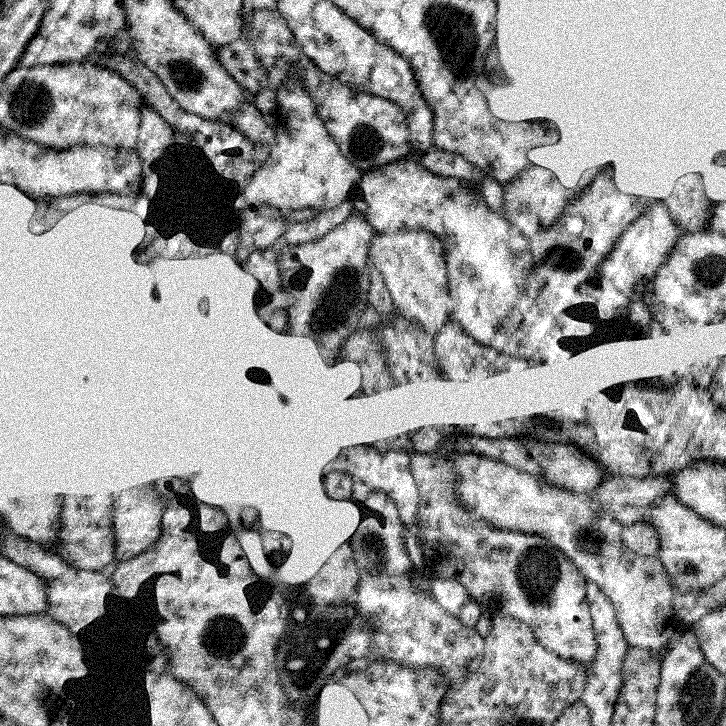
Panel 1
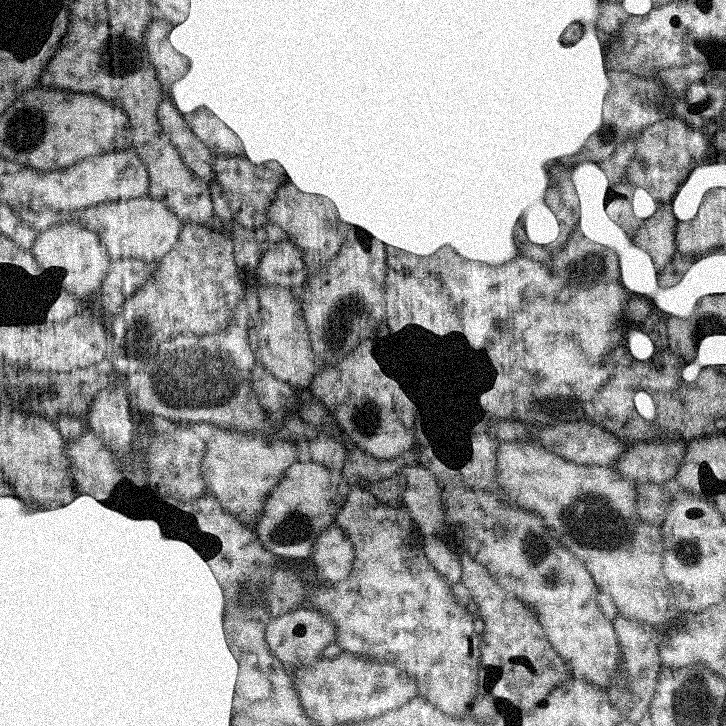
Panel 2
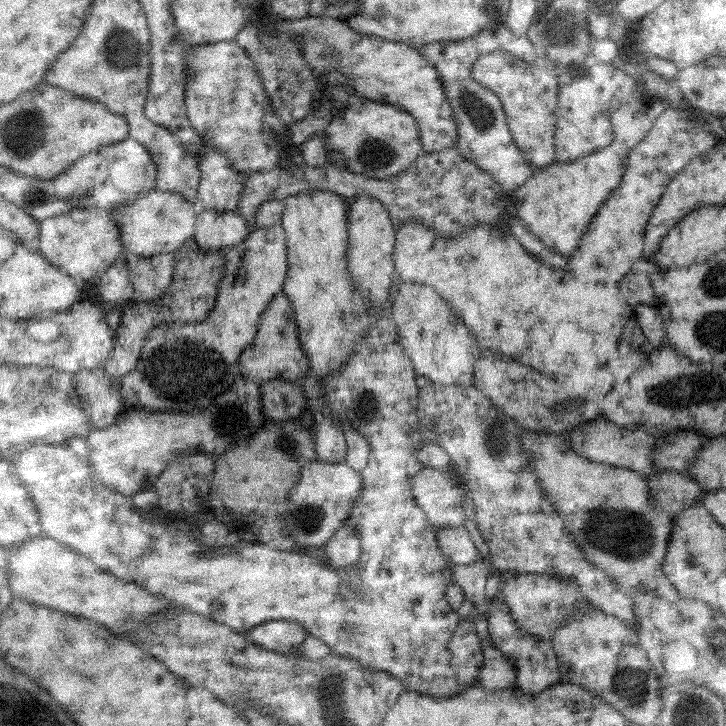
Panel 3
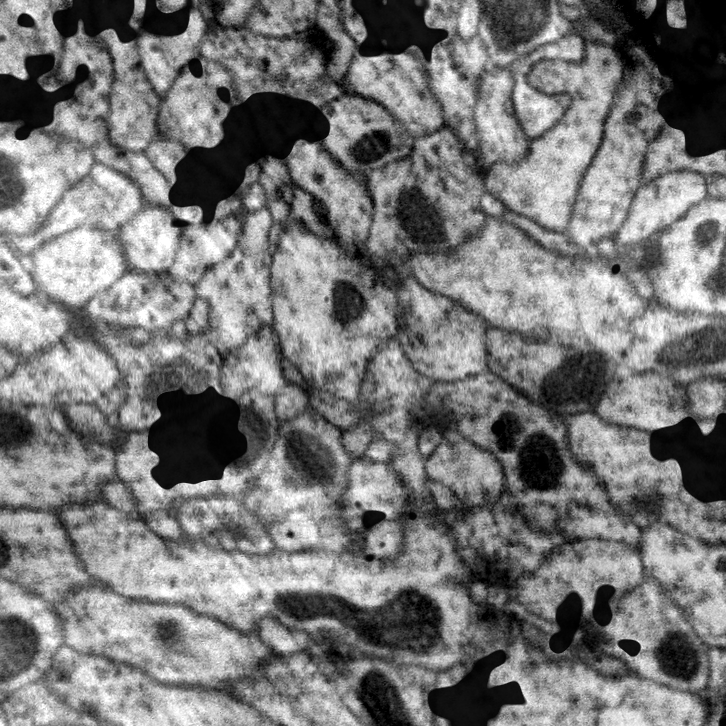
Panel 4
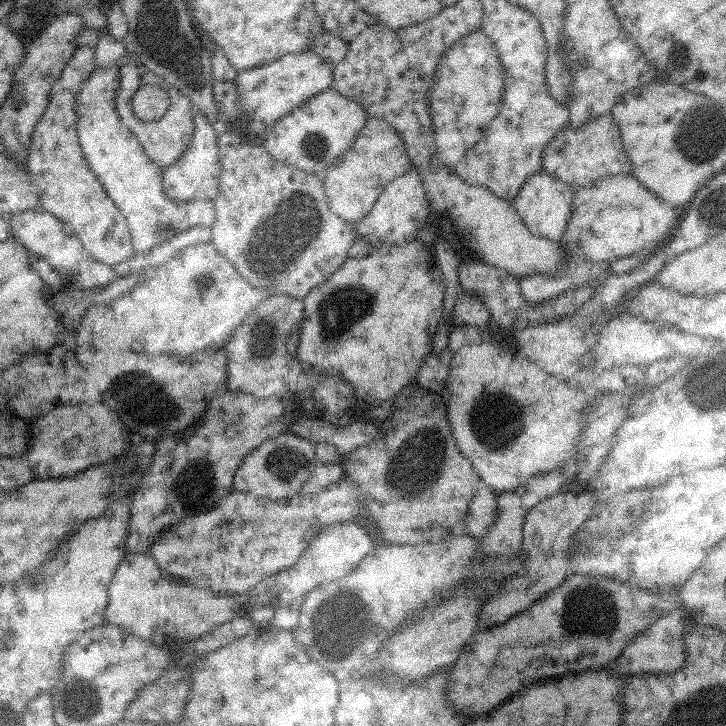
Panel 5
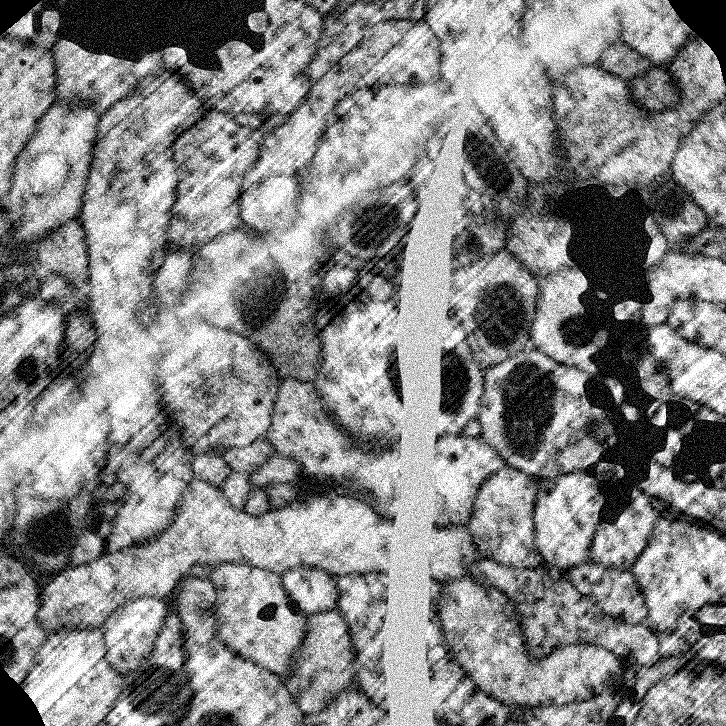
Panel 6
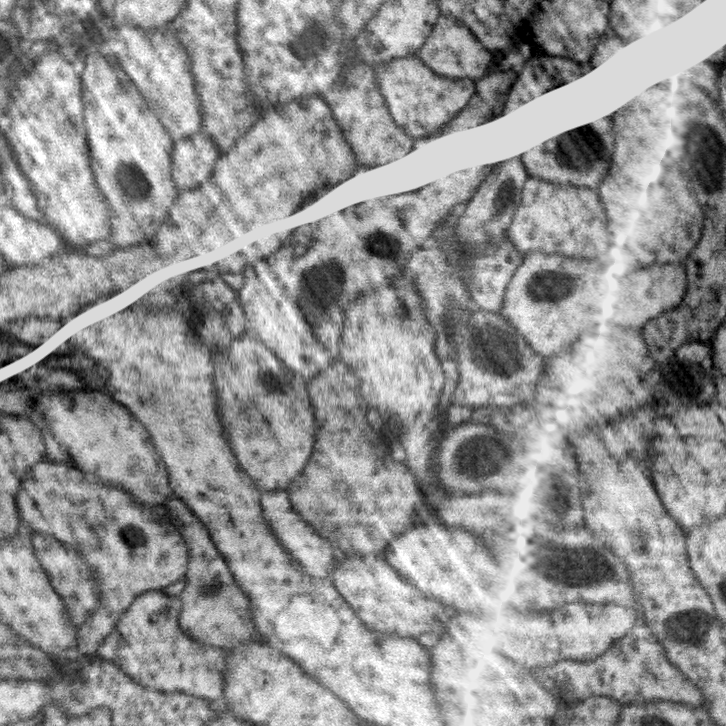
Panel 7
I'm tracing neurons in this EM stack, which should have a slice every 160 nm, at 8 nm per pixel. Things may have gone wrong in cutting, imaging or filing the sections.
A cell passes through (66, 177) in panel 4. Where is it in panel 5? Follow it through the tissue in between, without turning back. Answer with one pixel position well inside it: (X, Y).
(679, 141)

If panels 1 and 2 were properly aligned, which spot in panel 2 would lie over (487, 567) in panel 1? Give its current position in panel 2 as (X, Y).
(483, 547)

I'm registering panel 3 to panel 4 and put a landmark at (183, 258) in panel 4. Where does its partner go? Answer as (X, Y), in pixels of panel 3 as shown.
(198, 236)

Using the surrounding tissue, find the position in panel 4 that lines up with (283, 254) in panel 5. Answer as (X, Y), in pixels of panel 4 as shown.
(427, 245)

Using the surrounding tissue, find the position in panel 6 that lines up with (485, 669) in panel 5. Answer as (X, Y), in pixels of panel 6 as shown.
(56, 188)

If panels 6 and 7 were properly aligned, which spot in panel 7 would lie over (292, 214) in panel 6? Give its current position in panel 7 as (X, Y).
(421, 534)

